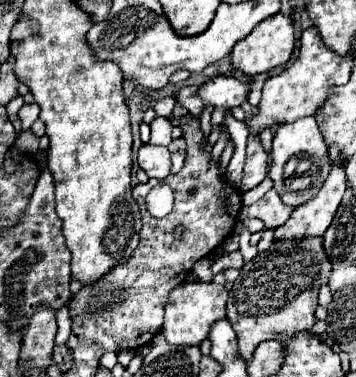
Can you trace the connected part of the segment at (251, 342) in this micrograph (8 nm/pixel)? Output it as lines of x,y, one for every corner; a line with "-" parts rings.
321,236
275,240
267,252
259,252
253,260
245,262
227,300
227,318
235,318
235,324
239,324
239,354
249,360
255,346
275,334
311,330
319,304
317,294
329,280
329,272
331,262
323,252

